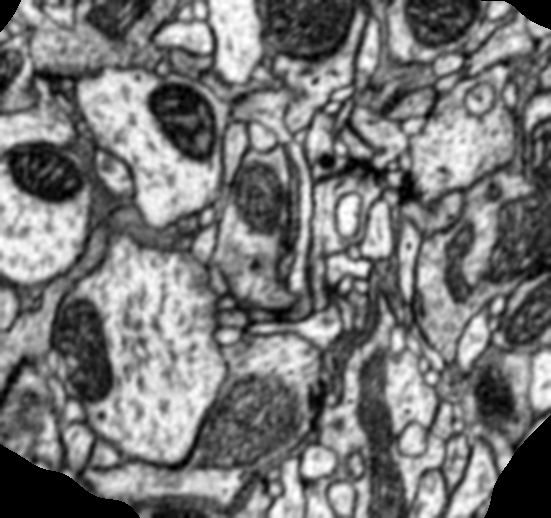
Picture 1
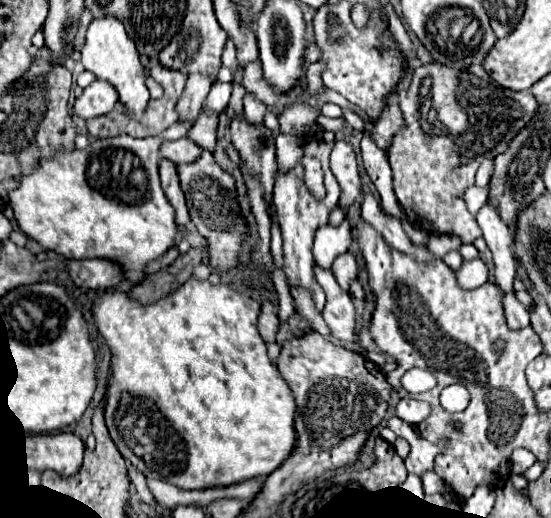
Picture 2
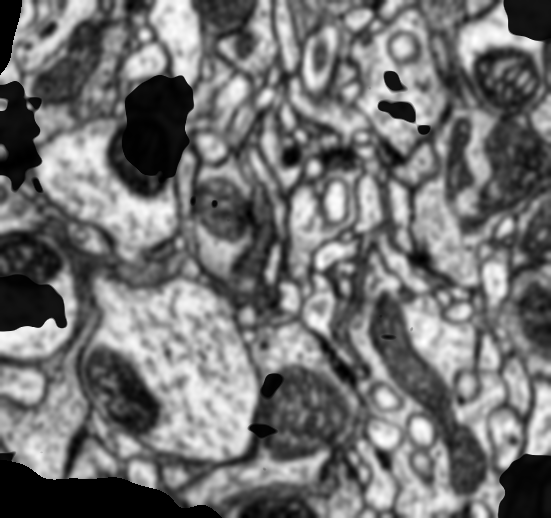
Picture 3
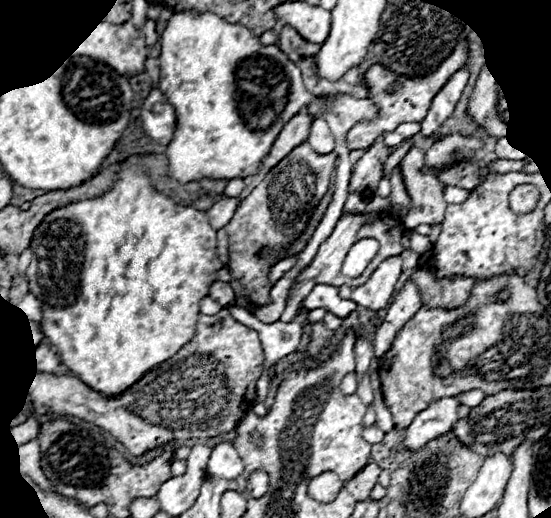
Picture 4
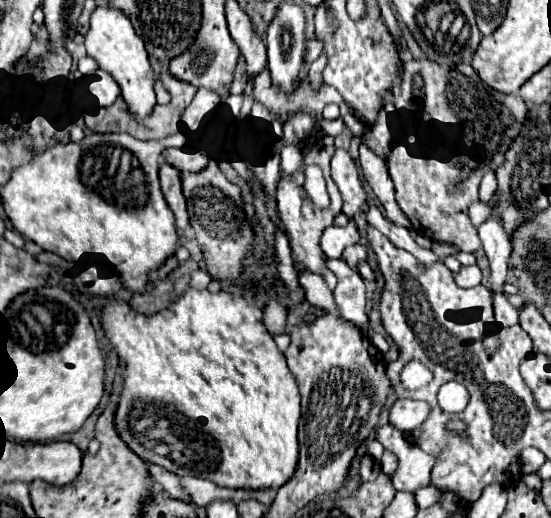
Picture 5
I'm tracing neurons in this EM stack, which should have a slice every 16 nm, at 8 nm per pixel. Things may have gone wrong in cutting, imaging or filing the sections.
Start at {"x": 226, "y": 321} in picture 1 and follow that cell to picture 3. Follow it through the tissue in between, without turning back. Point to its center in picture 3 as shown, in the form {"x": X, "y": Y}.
{"x": 247, "y": 315}

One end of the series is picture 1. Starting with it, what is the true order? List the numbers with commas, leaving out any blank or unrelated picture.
1, 4, 3, 5, 2

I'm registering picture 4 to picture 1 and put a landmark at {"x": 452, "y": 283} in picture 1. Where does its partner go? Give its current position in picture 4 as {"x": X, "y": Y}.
{"x": 435, "y": 359}

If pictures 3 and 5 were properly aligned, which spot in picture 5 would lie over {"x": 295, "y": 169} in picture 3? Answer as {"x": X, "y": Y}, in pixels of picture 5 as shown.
{"x": 273, "y": 162}

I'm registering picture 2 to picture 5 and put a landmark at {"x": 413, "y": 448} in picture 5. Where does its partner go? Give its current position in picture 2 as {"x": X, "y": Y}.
{"x": 420, "y": 438}

